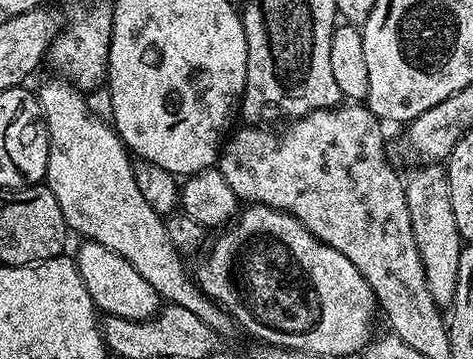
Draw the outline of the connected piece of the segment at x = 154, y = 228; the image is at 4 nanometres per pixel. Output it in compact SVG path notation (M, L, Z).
M57 79L61 81L45 81L41 89L36 90L37 101L41 104L41 110L47 123L49 132L49 158L47 159L47 171L45 172L44 184L49 186L51 195L55 195L55 203L59 203L59 211L63 211L63 219L70 230L82 233L82 238L103 243L111 251L123 255L151 287L166 302L187 307L187 311L195 311L203 323L210 325L219 335L225 335L235 329L235 322L217 302L213 301L208 294L201 292L196 280L185 270L182 254L171 243L171 239L165 230L162 214L157 213L143 199L139 192L139 186L135 184L133 174L134 162L131 154L117 135L108 120L100 121L95 114L89 110L85 102L86 94L78 89L68 79Z

